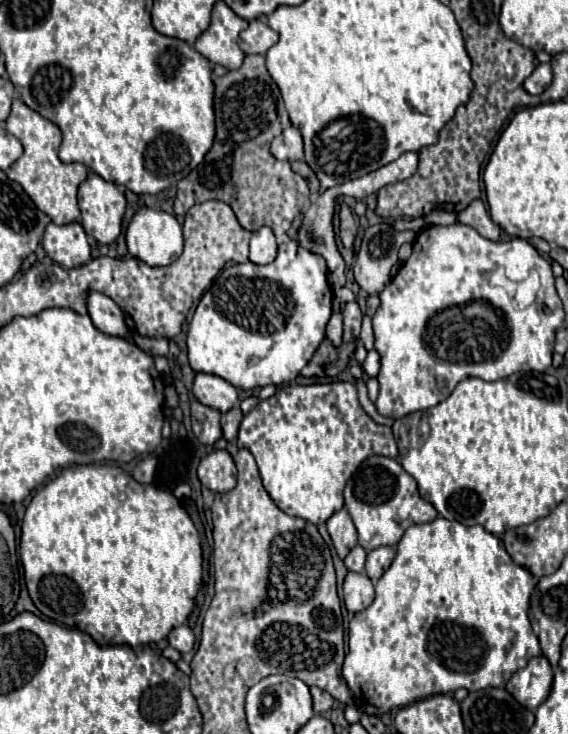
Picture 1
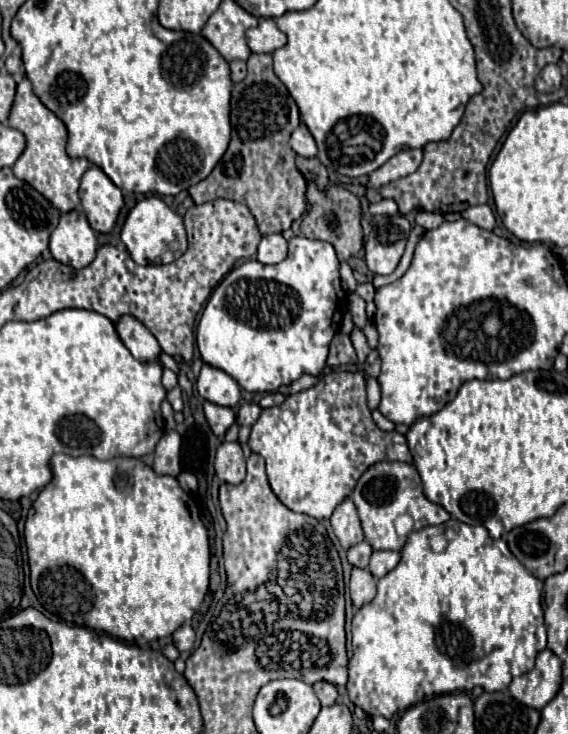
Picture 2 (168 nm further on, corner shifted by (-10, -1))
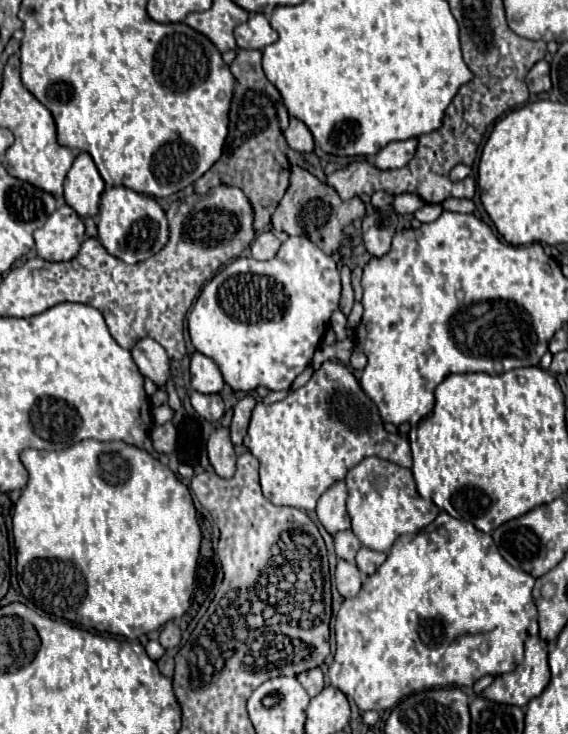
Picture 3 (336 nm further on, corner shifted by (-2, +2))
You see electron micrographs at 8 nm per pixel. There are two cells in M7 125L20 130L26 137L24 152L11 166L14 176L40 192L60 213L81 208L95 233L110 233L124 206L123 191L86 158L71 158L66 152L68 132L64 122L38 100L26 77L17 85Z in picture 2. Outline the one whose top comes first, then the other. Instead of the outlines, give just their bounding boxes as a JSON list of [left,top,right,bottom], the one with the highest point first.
[[7,77,91,213],[80,165,124,234]]

